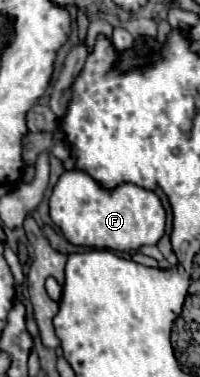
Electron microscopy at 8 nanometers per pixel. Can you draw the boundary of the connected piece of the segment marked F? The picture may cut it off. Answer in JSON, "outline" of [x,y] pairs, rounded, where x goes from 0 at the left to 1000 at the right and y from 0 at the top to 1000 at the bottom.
{"outline":[[[315,456],[265,499],[245,562],[275,599],[375,653],[535,658],[575,668],[665,668],[735,647],[785,647],[825,621],[835,568],[775,509],[675,488],[605,488],[575,504],[515,504],[425,456]]]}

